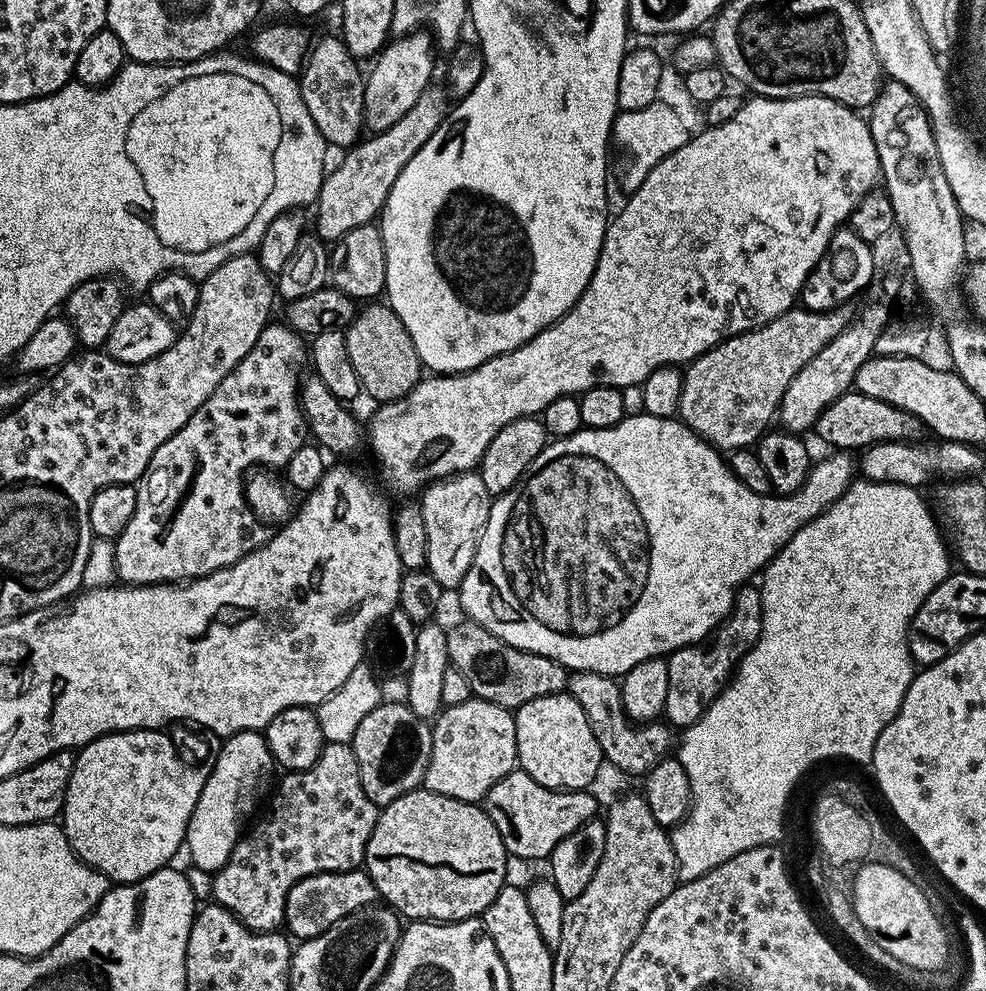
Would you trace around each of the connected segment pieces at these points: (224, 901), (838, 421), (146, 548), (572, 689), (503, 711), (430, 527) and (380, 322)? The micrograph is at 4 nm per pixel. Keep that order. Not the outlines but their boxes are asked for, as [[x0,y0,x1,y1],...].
[[211,743,378,932],[814,390,922,450],[116,322,309,585],[569,671,674,778],[423,698,517,804],[418,470,493,590],[344,302,422,402]]

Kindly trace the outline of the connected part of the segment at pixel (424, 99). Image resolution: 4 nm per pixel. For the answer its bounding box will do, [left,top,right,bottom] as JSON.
[314,86,449,242]

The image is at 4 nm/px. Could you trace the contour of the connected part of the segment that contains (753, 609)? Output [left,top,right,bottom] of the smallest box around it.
[662,586,764,730]

